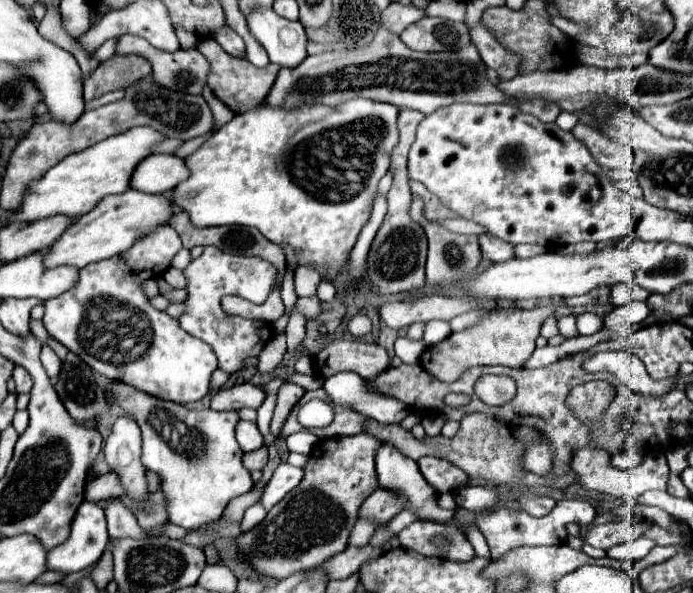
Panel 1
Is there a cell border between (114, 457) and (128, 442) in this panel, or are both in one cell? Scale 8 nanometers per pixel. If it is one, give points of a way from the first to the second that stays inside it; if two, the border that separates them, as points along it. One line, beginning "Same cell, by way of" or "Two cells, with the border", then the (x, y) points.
Same cell, by way of (113, 448)

